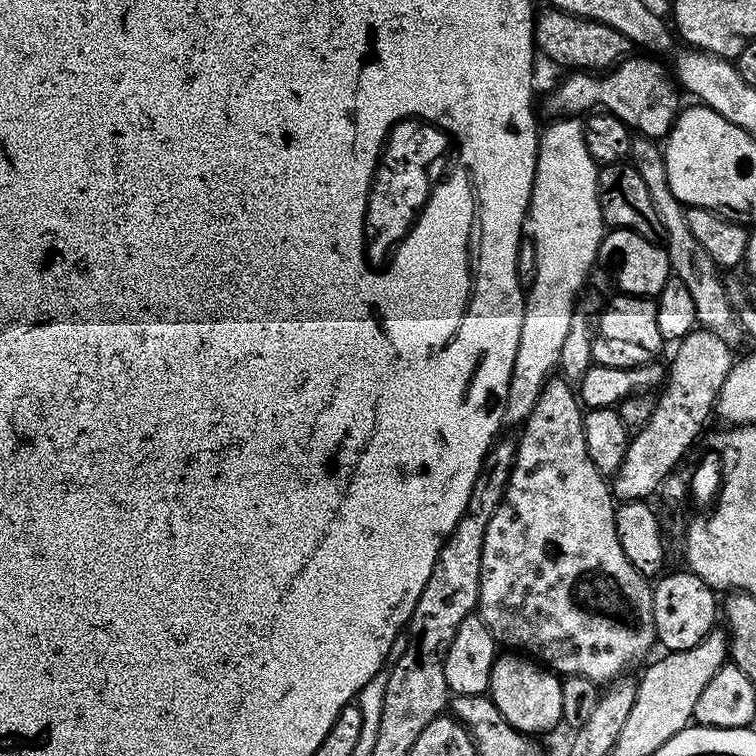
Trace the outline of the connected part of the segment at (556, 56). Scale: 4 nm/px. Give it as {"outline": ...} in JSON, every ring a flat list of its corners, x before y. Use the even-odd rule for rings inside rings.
{"outline":[[548,8,537,15,534,20,534,44,544,56,565,64,568,70,583,70,593,74,603,73,617,65,629,55,628,39,618,30,606,26,602,22,584,20,581,16,559,12,556,8]]}

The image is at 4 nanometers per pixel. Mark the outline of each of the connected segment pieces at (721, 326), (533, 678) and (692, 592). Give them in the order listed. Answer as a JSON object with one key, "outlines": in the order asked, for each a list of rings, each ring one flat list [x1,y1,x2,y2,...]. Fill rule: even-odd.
{"outlines":[[[637,135,632,142,631,163,642,174,642,182,646,182,646,190,650,190,650,203,658,213,658,222,664,227,663,243,668,249,670,266,675,279,690,290,690,298,694,298,694,310,699,327,706,328,710,332,716,332,721,337,727,337,727,332,736,332,737,324,734,321,734,304,728,301,728,292,720,281,716,263,698,246,698,240,694,234,690,234,690,228,686,226,684,217,685,205,674,198,670,190,670,182,666,182,666,162,664,161,664,149,655,139]],[[520,654,497,655,490,674,488,692,502,718,506,718,510,726,522,733,548,732,556,723,559,725,563,721,561,677,531,658]],[[670,572,661,575,652,589,656,638,659,647,669,652,690,650,690,646,698,646,698,642,702,642,702,638,706,638,717,627,718,596,709,584,702,582,702,578,693,572]]]}

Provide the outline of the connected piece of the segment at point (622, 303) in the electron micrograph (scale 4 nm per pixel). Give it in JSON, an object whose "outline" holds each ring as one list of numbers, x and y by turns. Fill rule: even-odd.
{"outline":[[616,294,608,305,599,309,594,321,592,334,592,363,610,366,611,368,642,368,645,364,653,363,656,355,666,348,662,338,662,330,658,330,658,310,655,299,647,296,625,296]]}

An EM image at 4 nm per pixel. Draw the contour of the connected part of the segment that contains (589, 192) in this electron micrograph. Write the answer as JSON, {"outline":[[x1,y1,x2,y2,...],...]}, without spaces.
{"outline":[[560,118,555,122,557,124,552,124,545,132,543,129,539,133,540,149,536,155,536,177,532,187,532,201,528,203,526,228,536,247,536,281,532,288,527,289,524,301,518,354,514,358,508,402,504,409,504,424,508,426,523,425,530,410,534,410,534,402,538,402,544,383,557,371,562,354,562,342,570,330,570,318,582,292,580,287,583,286,592,264,597,263,596,251,600,248,600,240,606,231,602,210,598,206,598,166,594,158,590,158,590,150,586,150,581,121,576,118]]}

